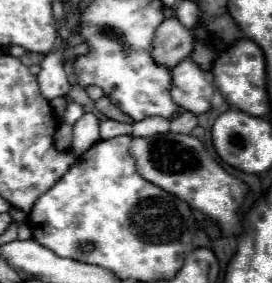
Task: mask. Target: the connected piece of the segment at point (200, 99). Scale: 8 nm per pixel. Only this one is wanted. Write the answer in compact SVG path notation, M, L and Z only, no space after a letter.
M183 59L179 65L171 67L171 83L171 99L175 105L195 115L209 111L209 99L213 95L211 77L191 59Z

